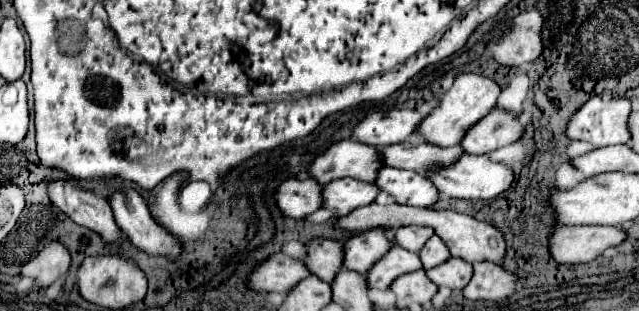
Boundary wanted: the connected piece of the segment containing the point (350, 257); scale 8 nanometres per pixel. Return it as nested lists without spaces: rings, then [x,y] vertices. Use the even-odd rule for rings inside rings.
[[[381,229],[355,233],[343,239],[341,243],[343,243],[343,265],[357,273],[369,271],[369,267],[377,259],[381,259],[381,255],[385,255],[385,251],[389,251],[391,247],[389,239],[385,237],[385,231]]]

